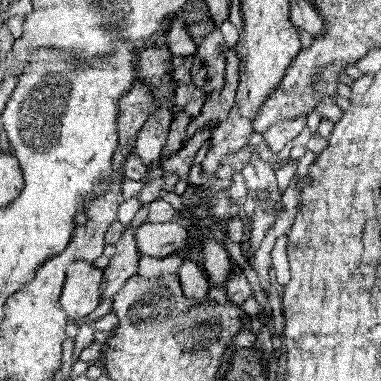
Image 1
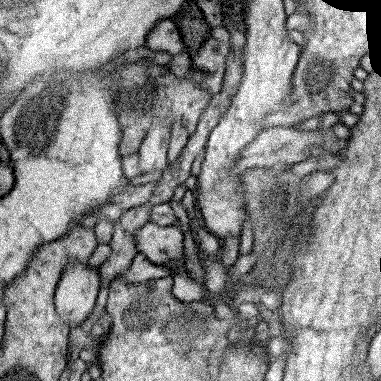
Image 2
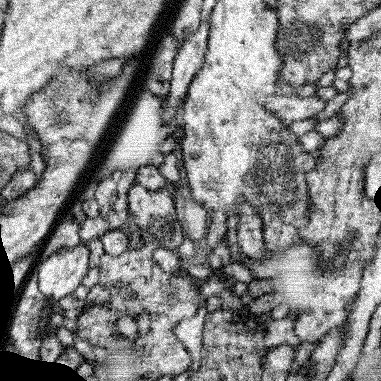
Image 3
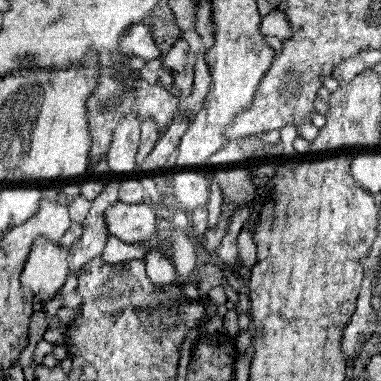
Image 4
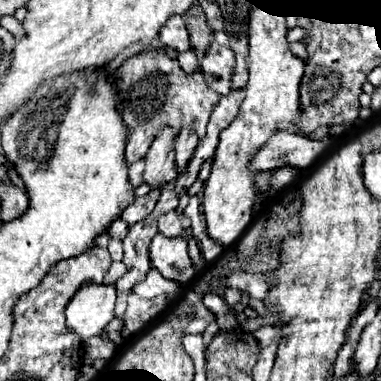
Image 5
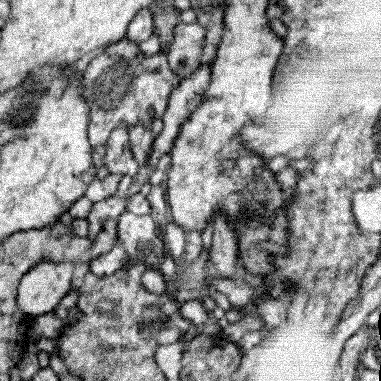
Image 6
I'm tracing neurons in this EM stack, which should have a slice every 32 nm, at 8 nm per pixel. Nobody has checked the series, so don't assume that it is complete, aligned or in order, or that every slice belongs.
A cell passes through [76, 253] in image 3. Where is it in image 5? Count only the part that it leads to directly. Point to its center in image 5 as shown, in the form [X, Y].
[92, 309]

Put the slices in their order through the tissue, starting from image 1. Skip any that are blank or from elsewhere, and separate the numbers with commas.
1, 4, 2, 5, 6, 3

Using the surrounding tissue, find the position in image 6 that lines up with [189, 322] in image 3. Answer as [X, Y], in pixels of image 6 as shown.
[169, 347]

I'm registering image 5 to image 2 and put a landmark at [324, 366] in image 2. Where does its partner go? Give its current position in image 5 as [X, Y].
[314, 357]

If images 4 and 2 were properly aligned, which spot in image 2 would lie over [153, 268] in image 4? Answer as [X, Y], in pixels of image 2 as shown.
[181, 287]

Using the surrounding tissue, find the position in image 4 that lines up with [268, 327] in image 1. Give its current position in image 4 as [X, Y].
[234, 314]

